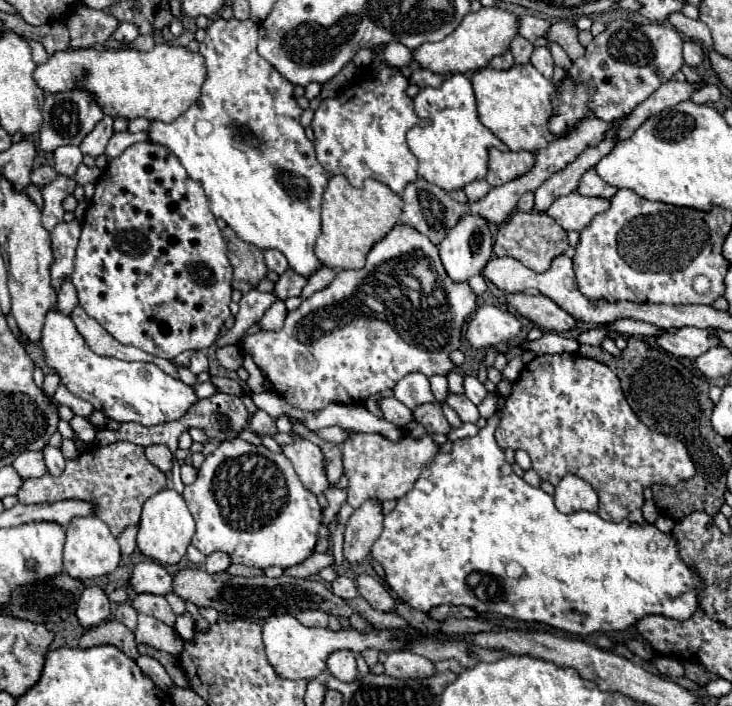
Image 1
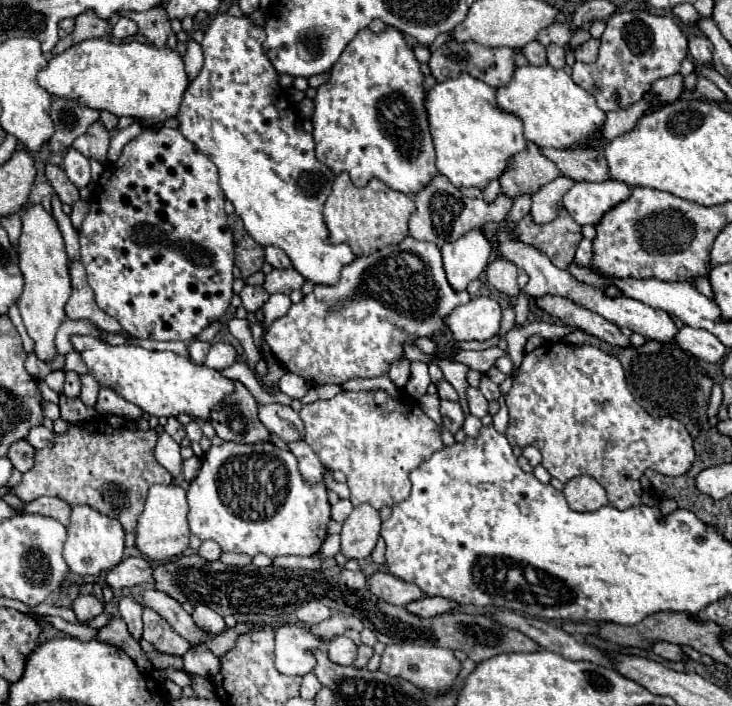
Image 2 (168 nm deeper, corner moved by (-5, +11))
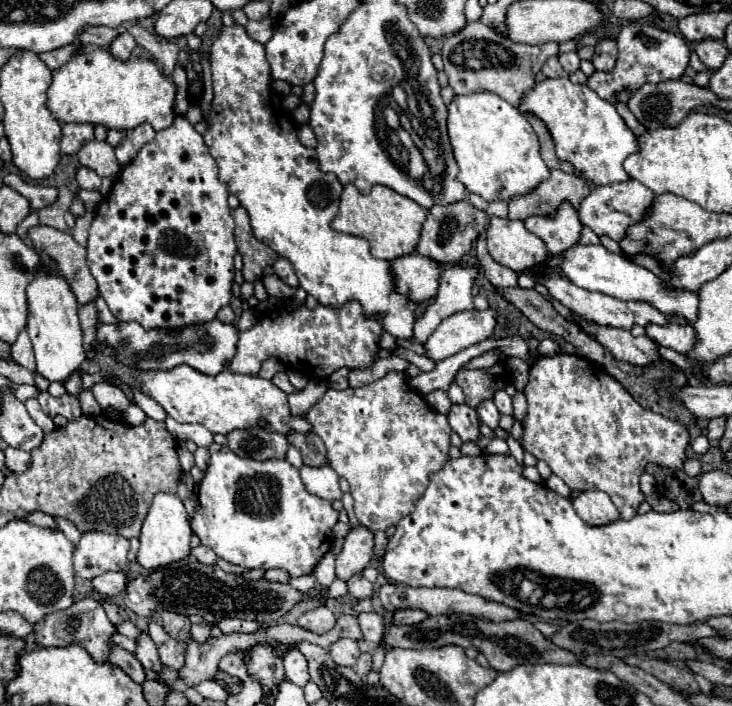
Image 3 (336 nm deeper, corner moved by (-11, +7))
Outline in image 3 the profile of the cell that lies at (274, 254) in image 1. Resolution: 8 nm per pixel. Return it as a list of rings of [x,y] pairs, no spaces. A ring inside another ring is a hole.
[[[278,258],[278,260],[274,262],[272,268],[274,268],[274,272],[276,272],[286,284],[298,288],[298,278],[296,278],[296,272],[294,272],[290,260],[286,260],[286,258]]]

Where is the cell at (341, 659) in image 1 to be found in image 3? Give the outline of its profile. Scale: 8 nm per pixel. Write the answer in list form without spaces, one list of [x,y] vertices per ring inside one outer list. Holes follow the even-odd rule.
[[[342,638],[342,640],[338,640],[338,642],[332,644],[330,656],[340,666],[354,666],[356,660],[358,660],[358,656],[360,656],[360,648],[358,648],[356,640]]]

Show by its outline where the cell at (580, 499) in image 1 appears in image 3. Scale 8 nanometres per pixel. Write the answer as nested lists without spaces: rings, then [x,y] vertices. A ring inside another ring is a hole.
[[[602,490],[580,492],[574,498],[574,510],[586,524],[592,524],[592,526],[608,524],[608,522],[620,518],[620,514],[618,514],[616,506],[612,504],[610,496]]]

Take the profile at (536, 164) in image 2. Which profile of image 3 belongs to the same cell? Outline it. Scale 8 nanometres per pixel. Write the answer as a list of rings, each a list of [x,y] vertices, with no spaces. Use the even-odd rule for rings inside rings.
[[[550,170],[550,178],[540,182],[534,190],[524,196],[514,196],[510,200],[508,218],[526,220],[532,214],[552,216],[560,202],[568,200],[578,208],[580,200],[590,192],[586,182],[576,174],[566,174],[562,170]]]

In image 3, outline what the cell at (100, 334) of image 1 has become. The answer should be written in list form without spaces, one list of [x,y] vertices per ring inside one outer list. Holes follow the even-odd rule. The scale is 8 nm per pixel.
[[[48,226],[30,228],[28,238],[36,250],[42,250],[42,254],[50,258],[50,262],[56,266],[56,272],[68,280],[80,306],[98,298],[96,280],[86,266],[84,246],[80,246],[72,236]]]

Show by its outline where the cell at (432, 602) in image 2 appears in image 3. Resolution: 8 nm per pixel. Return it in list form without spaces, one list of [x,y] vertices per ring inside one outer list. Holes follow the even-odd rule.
[[[396,610],[394,612],[396,624],[418,624],[426,618],[428,618],[428,614],[424,610]]]

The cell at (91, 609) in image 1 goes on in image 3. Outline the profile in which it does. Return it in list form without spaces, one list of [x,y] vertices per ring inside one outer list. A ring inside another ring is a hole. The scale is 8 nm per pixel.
[[[82,598],[74,602],[66,610],[56,610],[48,614],[42,622],[36,624],[34,634],[36,642],[40,646],[70,646],[70,644],[80,644],[96,662],[104,662],[108,658],[108,648],[110,648],[110,636],[114,634],[114,624],[106,618],[106,612],[102,604],[94,598]]]

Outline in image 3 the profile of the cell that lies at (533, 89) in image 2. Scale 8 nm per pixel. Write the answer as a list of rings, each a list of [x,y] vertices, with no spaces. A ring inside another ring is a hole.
[[[546,78],[524,92],[518,110],[522,114],[534,114],[546,124],[556,144],[556,156],[560,160],[572,162],[586,180],[594,184],[628,180],[622,162],[636,152],[636,136],[624,124],[624,120],[616,112],[616,106],[602,100],[586,84],[574,84],[570,82],[570,78]]]

